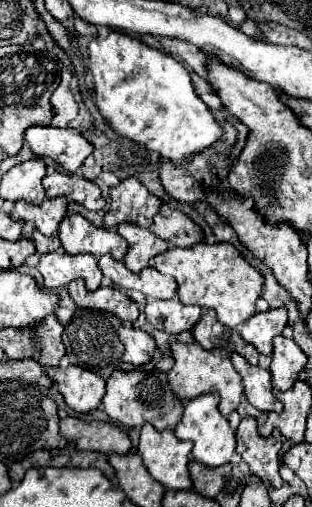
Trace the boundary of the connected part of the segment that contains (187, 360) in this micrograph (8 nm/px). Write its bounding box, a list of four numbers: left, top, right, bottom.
[169,341,243,417]

